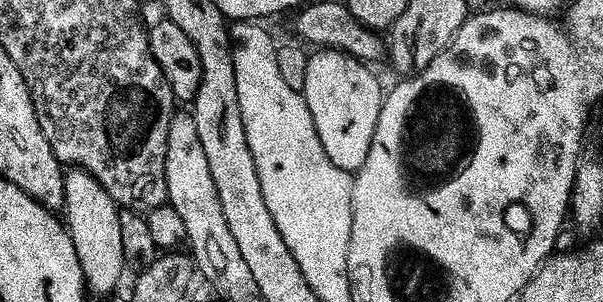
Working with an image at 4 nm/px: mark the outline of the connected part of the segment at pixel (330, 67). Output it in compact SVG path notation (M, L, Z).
M324 48L311 51L308 57L301 93L312 114L320 146L324 146L324 154L328 154L328 158L332 158L333 164L340 166L340 170L353 174L360 166L364 166L364 158L368 158L368 146L372 146L372 134L380 118L384 88L378 85L377 78L370 73L373 71L363 61L349 56L346 52L338 52L335 48Z

